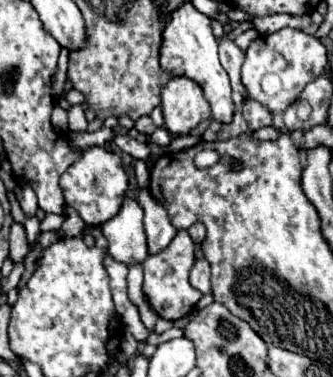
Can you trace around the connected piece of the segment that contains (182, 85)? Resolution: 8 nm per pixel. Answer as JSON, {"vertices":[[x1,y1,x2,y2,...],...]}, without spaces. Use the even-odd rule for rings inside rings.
{"vertices":[[172,78,162,88,164,126,174,136,190,134,202,120,210,118,210,104,206,102,202,88,190,78]]}

